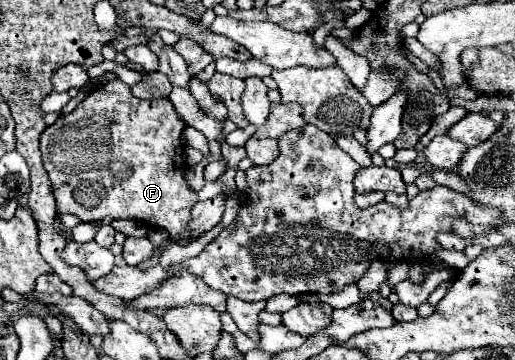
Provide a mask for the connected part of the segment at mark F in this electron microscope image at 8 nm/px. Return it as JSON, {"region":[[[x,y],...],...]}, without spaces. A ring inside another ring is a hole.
{"region":[[[121,79],[107,81],[93,89],[71,113],[59,117],[41,133],[43,165],[53,183],[57,211],[77,215],[81,221],[103,221],[105,217],[145,221],[149,227],[165,229],[177,245],[189,245],[193,235],[183,237],[183,233],[189,229],[197,191],[185,181],[183,129],[185,123],[179,119],[169,99],[137,99],[133,97],[131,87]]]}

